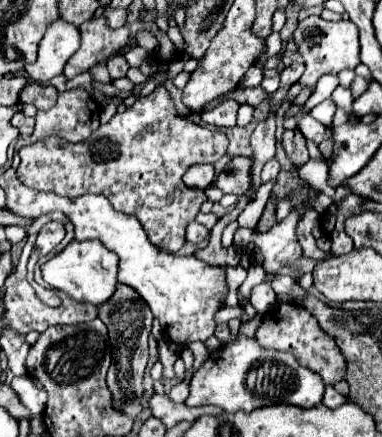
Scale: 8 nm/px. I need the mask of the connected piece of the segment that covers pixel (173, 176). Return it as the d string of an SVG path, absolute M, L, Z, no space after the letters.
M157 86L149 96L139 96L131 108L125 112L117 112L105 126L97 128L85 142L71 144L61 138L49 136L31 146L19 150L21 164L17 168L19 180L27 188L35 188L41 192L55 192L59 196L83 196L83 194L103 194L115 210L135 216L149 240L163 248L165 252L177 252L185 244L185 228L195 220L201 204L207 200L201 188L189 188L181 180L183 174L195 164L213 164L227 152L227 136L213 132L205 126L195 124L189 116L179 116L173 104L173 98L165 90L165 86Z

